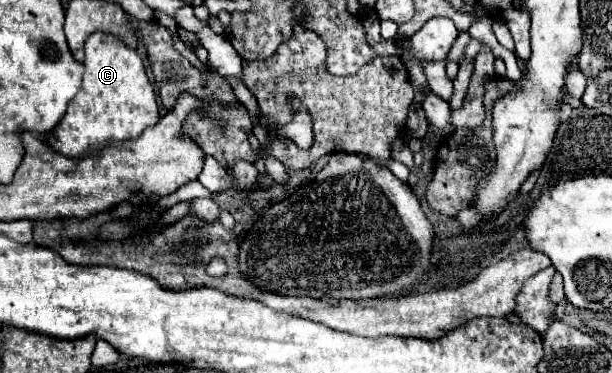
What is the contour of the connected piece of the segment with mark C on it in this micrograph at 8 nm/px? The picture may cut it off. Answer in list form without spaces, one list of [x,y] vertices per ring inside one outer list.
[[[93,33],[85,41],[85,73],[79,95],[69,103],[63,119],[43,135],[45,143],[65,157],[85,157],[103,151],[111,141],[137,139],[145,127],[159,121],[155,91],[141,57],[123,47],[111,33]]]

